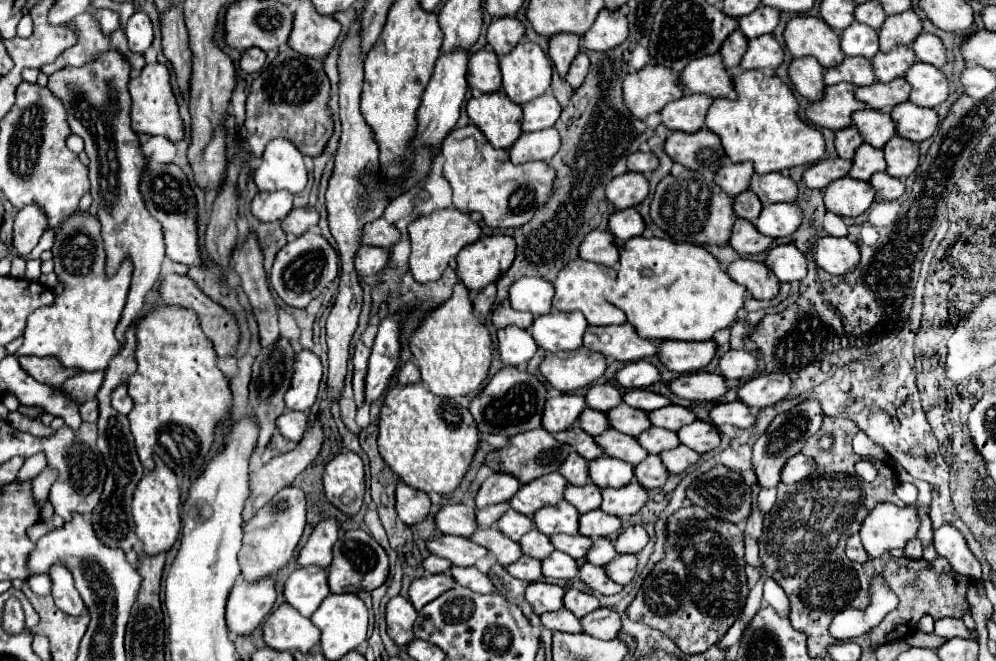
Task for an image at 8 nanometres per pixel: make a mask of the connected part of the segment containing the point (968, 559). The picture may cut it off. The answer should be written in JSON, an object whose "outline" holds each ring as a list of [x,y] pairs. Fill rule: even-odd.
{"outline":[[[944,525],[934,531],[934,547],[936,553],[952,565],[952,569],[958,575],[964,575],[968,579],[980,581],[980,563],[972,555],[972,551],[966,545],[966,539],[958,529],[952,525]]]}

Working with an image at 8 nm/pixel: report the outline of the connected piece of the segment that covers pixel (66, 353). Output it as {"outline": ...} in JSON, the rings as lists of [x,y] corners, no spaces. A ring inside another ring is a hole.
{"outline":[[[72,213],[62,223],[52,253],[54,273],[60,279],[60,285],[54,287],[56,299],[50,307],[40,307],[28,315],[24,343],[16,355],[54,357],[64,367],[78,369],[82,373],[106,371],[110,359],[120,349],[120,343],[114,337],[114,329],[126,303],[132,265],[130,261],[124,261],[114,277],[106,275],[106,255],[100,223],[94,215],[86,217],[82,213]]]}

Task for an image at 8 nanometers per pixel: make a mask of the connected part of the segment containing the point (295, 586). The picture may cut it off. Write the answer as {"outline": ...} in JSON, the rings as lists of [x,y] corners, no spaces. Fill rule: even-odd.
{"outline":[[[318,567],[296,569],[284,585],[286,601],[304,617],[310,617],[328,593],[330,591],[326,583],[326,571]]]}

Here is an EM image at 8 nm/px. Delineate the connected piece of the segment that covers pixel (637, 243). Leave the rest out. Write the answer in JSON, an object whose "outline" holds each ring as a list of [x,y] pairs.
{"outline":[[[632,237],[622,249],[620,249],[620,261],[616,265],[616,271],[618,271],[618,279],[616,283],[612,285],[610,293],[608,293],[608,301],[612,305],[616,305],[618,309],[622,309],[626,313],[626,321],[636,329],[636,333],[644,339],[680,339],[680,341],[706,341],[706,339],[712,339],[712,335],[718,331],[718,329],[724,329],[724,327],[730,327],[734,321],[736,321],[736,313],[738,309],[744,305],[744,293],[746,289],[742,285],[738,285],[736,281],[732,281],[728,277],[726,271],[720,269],[720,263],[716,261],[714,255],[710,255],[702,245],[694,245],[694,243],[676,243],[676,241],[670,241],[670,239],[660,239],[660,237]]]}

